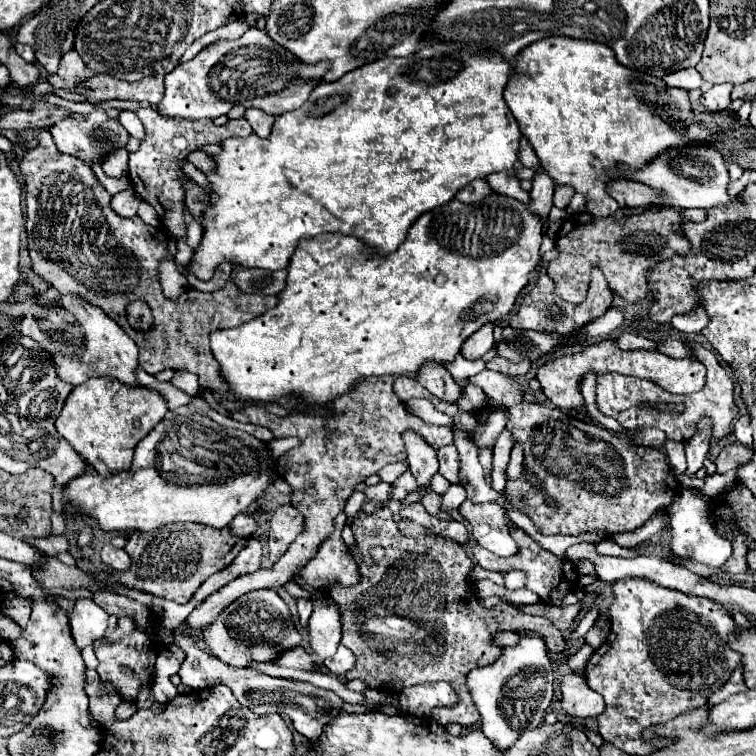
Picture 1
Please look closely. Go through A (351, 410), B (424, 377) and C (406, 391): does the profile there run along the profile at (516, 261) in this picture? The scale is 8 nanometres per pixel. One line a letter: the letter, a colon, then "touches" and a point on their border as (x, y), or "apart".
A: touches (356, 382)
B: touches (428, 361)
C: touches (404, 374)

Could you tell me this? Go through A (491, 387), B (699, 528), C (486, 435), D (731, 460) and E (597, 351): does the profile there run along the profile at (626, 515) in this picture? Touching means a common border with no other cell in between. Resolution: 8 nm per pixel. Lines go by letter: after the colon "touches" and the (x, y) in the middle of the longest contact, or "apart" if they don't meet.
A: touches (514, 403)
B: touches (673, 500)
C: touches (506, 417)
D: apart
E: touches (557, 407)

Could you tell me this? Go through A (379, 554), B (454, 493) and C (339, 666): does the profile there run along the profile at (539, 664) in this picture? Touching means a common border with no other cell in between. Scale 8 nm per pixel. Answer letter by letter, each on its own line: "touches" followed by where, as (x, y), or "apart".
A: touches (469, 688)
B: apart
C: apart

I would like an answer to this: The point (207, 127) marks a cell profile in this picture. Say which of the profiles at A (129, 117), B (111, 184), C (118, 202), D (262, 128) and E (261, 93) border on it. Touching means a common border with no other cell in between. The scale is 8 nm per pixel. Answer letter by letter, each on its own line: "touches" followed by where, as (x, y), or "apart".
A: touches (142, 124)
B: touches (130, 181)
C: touches (137, 194)
D: touches (249, 123)
E: touches (182, 117)

